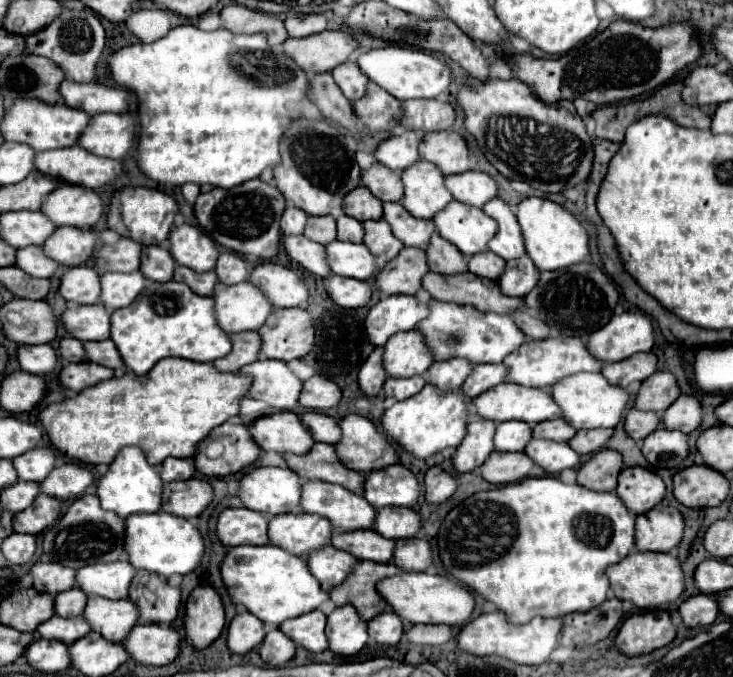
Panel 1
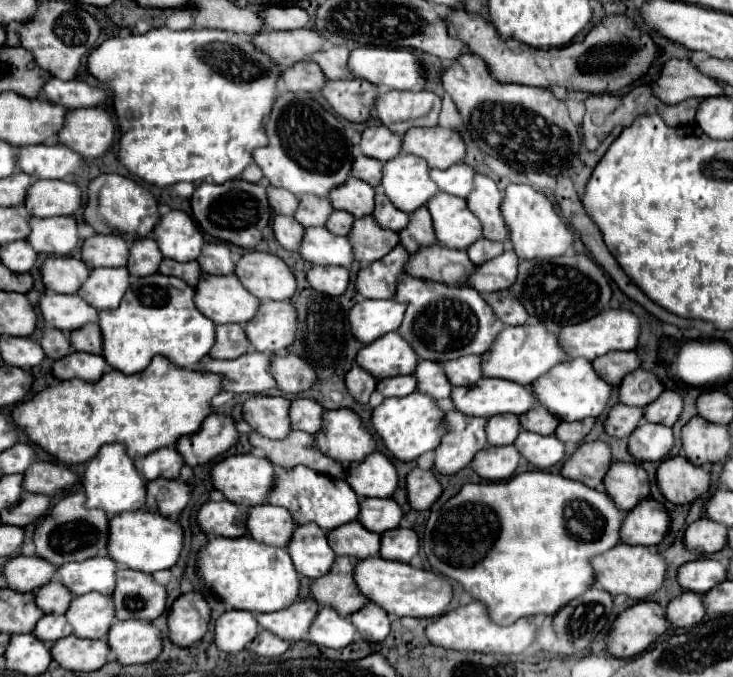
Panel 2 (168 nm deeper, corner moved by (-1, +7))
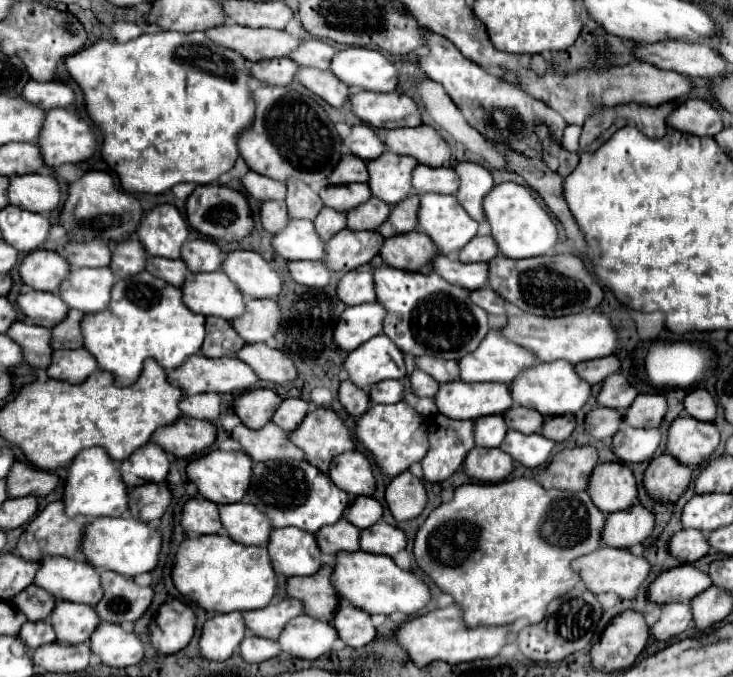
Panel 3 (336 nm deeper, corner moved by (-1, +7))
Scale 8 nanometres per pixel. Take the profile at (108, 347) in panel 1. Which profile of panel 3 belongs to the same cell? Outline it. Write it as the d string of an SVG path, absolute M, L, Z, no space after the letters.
M71 309L71 313L67 315L67 321L61 321L53 329L53 339L51 339L53 349L81 349L81 347L85 347L83 333L81 333L83 317L85 317L83 311Z

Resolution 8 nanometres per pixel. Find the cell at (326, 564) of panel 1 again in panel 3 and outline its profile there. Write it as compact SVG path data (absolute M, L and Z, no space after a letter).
M297 527L273 529L269 553L275 571L287 577L313 575L321 569L321 549L315 535Z

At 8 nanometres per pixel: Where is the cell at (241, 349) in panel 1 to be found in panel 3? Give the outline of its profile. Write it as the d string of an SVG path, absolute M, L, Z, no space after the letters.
M207 317L207 337L201 353L207 357L231 357L243 349L245 341L229 321Z

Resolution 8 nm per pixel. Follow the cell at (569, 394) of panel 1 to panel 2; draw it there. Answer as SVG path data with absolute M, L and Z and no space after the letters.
M585 357L567 359L551 367L543 377L531 383L533 397L559 421L581 421L585 417L599 417L605 411L605 403L611 395L611 385L607 385L591 367Z

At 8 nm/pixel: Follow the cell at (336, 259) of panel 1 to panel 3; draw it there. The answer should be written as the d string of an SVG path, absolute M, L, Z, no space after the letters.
M291 219L291 225L287 225L283 233L277 233L273 237L273 247L277 249L279 255L283 255L289 261L299 261L299 259L319 261L327 253L325 243L315 233L313 221L303 221L303 219Z

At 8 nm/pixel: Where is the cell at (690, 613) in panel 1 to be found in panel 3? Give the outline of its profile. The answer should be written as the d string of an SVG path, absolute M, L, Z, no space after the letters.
M667 603L661 607L661 617L651 627L651 633L655 639L667 641L671 637L681 635L691 621L693 621L693 613L687 603Z

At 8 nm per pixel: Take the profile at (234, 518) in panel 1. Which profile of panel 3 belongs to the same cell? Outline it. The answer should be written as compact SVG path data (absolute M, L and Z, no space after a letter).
M195 497L185 503L183 507L183 519L181 519L183 529L189 533L221 533L223 525L219 521L219 507L213 501L207 501L203 497Z

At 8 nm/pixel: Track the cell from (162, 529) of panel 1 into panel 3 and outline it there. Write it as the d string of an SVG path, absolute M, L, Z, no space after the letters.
M99 517L87 525L87 545L83 553L91 565L97 569L111 569L127 577L135 577L147 571L153 571L159 563L163 545L163 535L159 529L151 529L147 523L135 517Z

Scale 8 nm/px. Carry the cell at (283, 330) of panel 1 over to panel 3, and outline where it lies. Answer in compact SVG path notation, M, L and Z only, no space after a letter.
M275 299L247 301L247 309L245 309L243 317L235 319L235 323L233 323L235 331L239 331L239 335L243 337L245 343L265 343L269 337L275 337L275 333L279 331L279 325L281 325L281 309Z

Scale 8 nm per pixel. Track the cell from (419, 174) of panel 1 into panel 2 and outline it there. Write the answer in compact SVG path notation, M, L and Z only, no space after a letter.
M399 153L399 157L383 165L381 189L397 209L413 213L425 205L439 187L431 181L429 167L421 157Z

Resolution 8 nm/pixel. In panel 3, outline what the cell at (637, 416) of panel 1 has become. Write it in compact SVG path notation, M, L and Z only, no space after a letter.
M595 407L585 417L585 429L595 439L611 439L619 431L621 423L623 423L623 413L607 407Z

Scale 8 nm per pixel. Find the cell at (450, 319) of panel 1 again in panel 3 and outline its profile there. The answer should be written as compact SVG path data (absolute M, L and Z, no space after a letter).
M379 263L379 269L375 269L375 285L379 293L377 301L387 309L383 333L389 335L405 355L433 355L459 361L475 351L489 331L487 313L471 301L469 291L451 285L437 273L403 273Z

